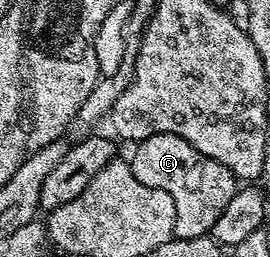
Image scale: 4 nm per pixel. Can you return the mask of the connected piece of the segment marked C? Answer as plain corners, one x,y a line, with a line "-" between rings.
155,134
146,140
135,143
136,150
130,157
134,176
150,188
165,190
176,205
177,238
203,238
211,235
214,220
222,216
230,197
228,169
213,158
200,154
186,140
173,134

